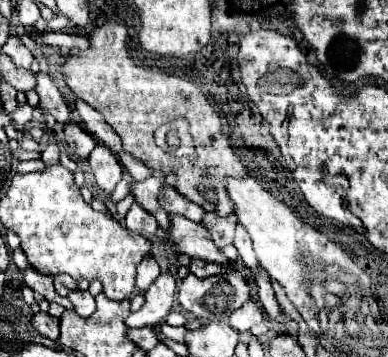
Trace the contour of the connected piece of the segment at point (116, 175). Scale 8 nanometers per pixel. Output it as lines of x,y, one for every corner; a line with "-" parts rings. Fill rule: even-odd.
99,144
89,154
87,162
93,168
93,176
95,176
99,190
103,190
105,194
111,194
115,190
117,182
121,180
121,174
123,174
123,166
119,164
117,156
107,146

